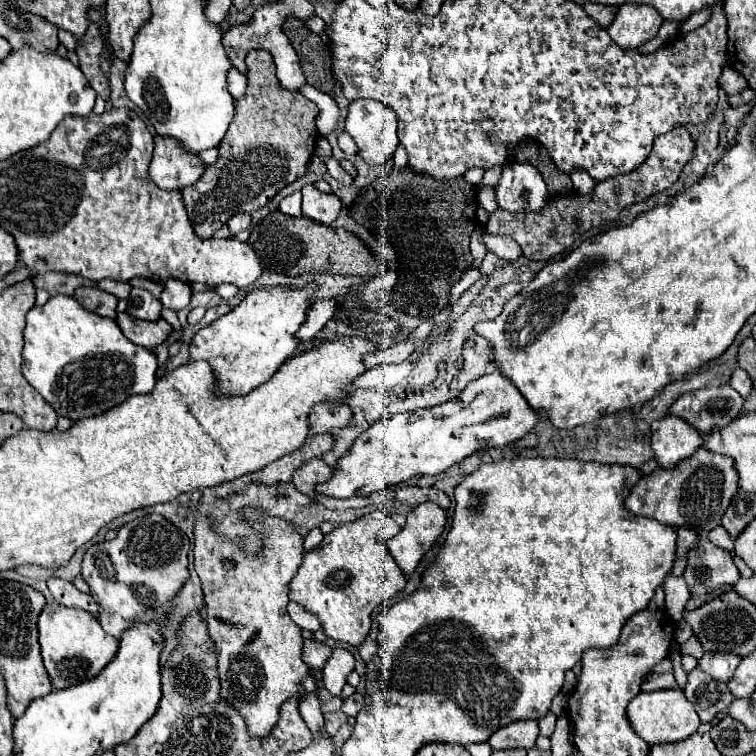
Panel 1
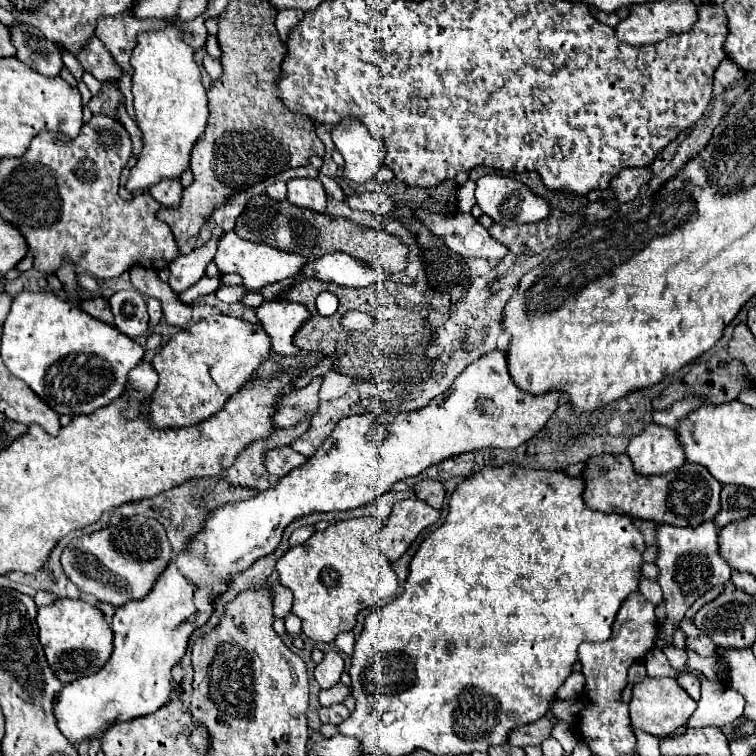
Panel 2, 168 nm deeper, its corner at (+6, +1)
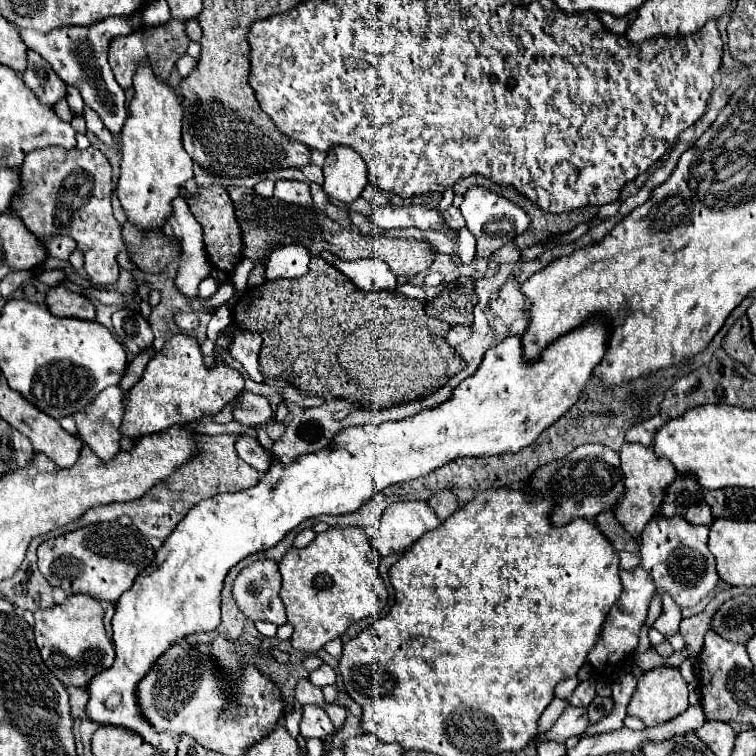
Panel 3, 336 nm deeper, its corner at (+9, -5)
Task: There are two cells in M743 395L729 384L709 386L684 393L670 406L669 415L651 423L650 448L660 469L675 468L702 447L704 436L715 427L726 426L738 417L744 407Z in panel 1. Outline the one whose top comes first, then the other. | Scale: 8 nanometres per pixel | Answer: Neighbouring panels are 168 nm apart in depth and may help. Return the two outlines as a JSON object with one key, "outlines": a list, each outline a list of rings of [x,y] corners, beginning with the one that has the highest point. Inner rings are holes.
{"outlines":[[[[729,384],[709,386],[684,393],[670,406],[669,415],[682,418],[700,435],[715,427],[726,426],[744,407],[743,395]]],[[[666,415],[650,425],[650,448],[660,469],[675,468],[679,462],[699,450],[704,443],[704,436],[682,418]]]]}

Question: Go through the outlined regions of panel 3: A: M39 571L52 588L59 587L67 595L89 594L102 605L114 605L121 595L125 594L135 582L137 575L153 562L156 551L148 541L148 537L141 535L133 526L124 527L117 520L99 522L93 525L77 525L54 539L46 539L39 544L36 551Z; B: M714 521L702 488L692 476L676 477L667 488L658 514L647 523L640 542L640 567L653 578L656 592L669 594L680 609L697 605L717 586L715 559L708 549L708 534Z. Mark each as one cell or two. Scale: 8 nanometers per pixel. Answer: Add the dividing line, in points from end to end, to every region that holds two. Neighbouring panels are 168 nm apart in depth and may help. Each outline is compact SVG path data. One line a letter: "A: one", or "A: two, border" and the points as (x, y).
A: one
B: two, border (657, 514), (668, 516), (678, 514), (695, 524), (707, 524), (709, 526)

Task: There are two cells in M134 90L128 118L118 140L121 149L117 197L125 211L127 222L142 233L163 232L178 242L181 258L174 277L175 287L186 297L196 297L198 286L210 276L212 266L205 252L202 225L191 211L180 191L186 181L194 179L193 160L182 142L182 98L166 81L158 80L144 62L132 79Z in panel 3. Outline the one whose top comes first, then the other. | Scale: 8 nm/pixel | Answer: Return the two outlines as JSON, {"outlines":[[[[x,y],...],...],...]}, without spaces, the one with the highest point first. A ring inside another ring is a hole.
{"outlines":[[[[146,62],[135,73],[132,87],[134,97],[118,137],[121,162],[117,197],[129,224],[142,233],[162,232],[165,222],[173,215],[172,202],[180,197],[184,183],[194,179],[194,162],[182,142],[182,98],[166,81],[158,80]]],[[[176,197],[172,202],[172,206],[173,215],[165,222],[162,232],[169,239],[178,242],[180,248],[179,258],[181,258],[181,263],[179,263],[176,276],[174,277],[175,287],[186,297],[196,297],[198,286],[205,277],[210,276],[212,270],[211,262],[209,262],[207,252],[205,252],[202,225],[198,223],[193,213],[189,210],[184,197]]]]}

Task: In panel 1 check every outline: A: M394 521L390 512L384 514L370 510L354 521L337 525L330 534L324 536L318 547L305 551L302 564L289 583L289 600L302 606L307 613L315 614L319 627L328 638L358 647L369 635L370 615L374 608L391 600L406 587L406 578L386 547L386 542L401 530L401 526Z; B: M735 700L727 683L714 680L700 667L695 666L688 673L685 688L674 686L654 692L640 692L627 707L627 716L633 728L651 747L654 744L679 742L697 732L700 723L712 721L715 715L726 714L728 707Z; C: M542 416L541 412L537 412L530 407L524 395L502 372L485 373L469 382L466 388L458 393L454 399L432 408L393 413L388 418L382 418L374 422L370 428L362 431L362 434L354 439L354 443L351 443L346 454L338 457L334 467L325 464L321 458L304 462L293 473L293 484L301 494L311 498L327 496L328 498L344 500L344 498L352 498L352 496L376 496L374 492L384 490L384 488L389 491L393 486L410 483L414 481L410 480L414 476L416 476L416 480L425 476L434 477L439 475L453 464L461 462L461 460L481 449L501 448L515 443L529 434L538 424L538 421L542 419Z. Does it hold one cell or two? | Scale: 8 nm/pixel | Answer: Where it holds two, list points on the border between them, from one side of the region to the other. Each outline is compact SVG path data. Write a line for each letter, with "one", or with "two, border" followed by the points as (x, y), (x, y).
A: one
B: two, border (683, 688), (685, 697), (693, 706), (701, 721)
C: two, border (333, 467), (330, 477), (312, 488), (316, 495)

